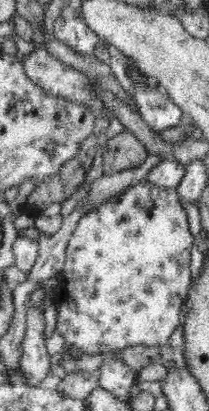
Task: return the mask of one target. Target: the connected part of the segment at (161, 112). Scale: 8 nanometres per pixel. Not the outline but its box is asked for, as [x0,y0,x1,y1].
[127,69,184,131]

